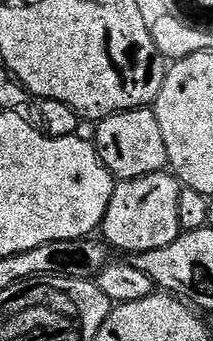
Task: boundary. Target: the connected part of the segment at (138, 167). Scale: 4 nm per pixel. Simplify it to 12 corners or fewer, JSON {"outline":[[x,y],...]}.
{"outline":[[149,107],[101,121],[93,143],[118,182],[167,167]]}

